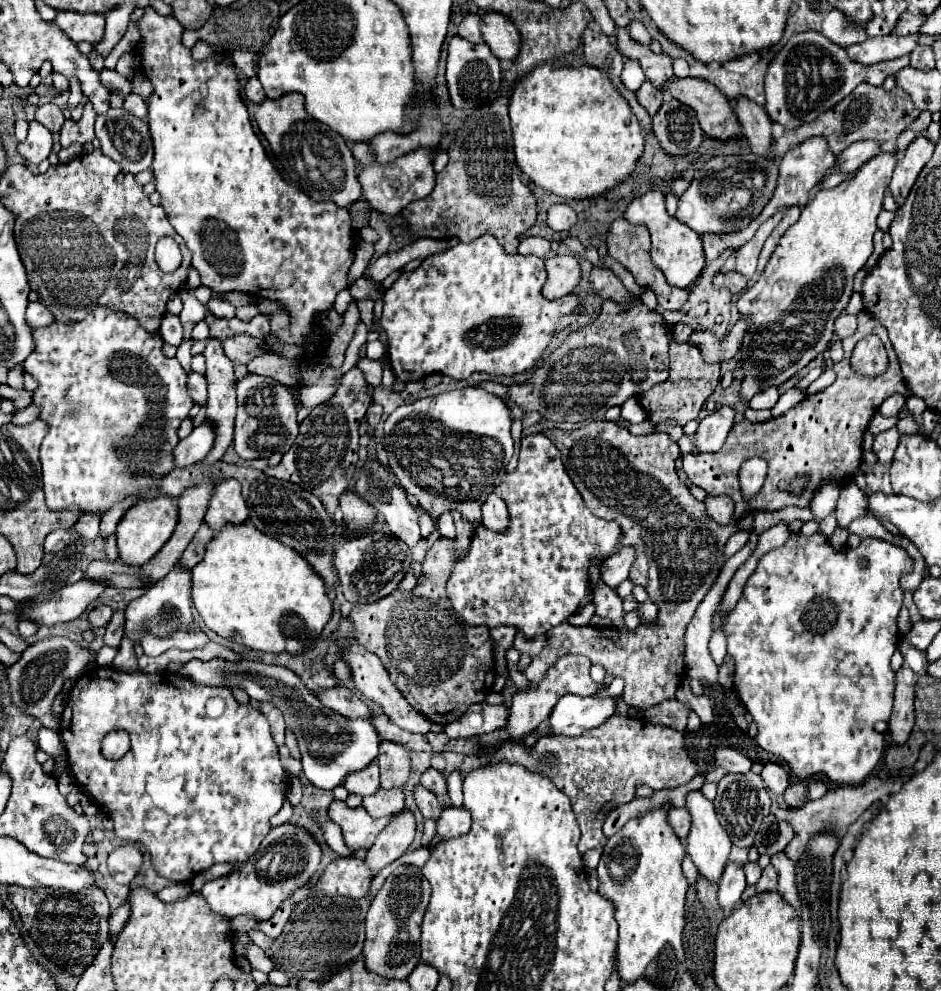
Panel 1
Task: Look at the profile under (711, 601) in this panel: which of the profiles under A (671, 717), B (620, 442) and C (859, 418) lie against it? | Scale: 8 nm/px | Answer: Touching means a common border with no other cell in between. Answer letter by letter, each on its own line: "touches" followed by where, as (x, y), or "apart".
A: apart
B: touches (692, 618)
C: touches (743, 516)

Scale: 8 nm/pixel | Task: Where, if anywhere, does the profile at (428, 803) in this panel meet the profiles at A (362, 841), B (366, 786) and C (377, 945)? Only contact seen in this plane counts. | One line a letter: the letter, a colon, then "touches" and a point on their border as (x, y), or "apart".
A: apart
B: apart
C: apart

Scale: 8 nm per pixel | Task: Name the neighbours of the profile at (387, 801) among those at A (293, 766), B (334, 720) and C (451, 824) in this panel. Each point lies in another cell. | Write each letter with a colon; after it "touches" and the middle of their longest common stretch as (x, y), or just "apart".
A: apart
B: apart
C: apart

